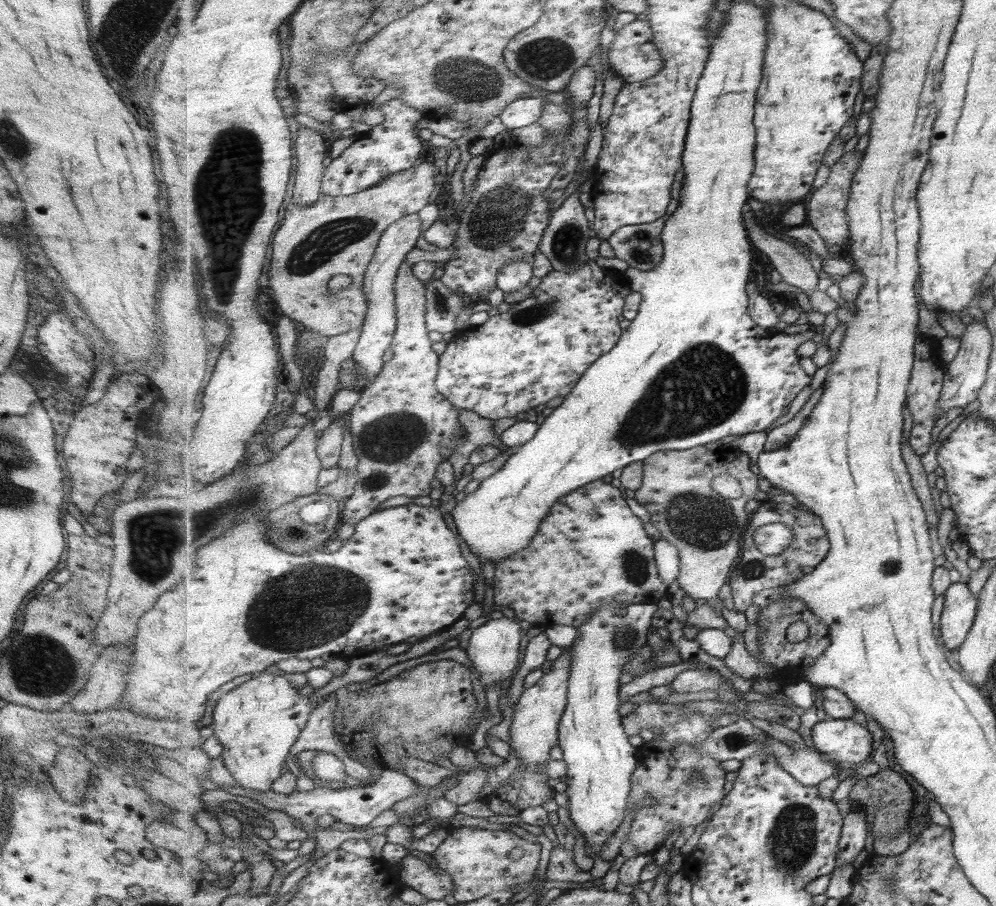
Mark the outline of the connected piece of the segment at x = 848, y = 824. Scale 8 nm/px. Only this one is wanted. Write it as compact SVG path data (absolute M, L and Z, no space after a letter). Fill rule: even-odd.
M853 807L844 818L838 856L839 866L854 863L857 860L867 846L869 830L867 811L863 807Z

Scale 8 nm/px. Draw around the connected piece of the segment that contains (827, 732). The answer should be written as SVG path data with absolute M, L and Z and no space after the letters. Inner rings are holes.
M861 717L823 720L812 730L814 748L823 752L828 760L838 764L839 767L851 768L853 764L864 762L873 752L873 734L867 730L865 725Z

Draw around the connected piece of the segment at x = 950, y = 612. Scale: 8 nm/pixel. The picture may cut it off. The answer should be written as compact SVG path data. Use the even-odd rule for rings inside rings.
M953 583L944 594L944 609L940 620L941 638L947 643L949 653L953 657L956 650L966 642L978 615L979 597L971 592L967 583Z

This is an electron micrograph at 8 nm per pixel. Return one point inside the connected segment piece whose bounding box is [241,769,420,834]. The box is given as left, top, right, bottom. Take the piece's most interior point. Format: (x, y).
(358, 805)

